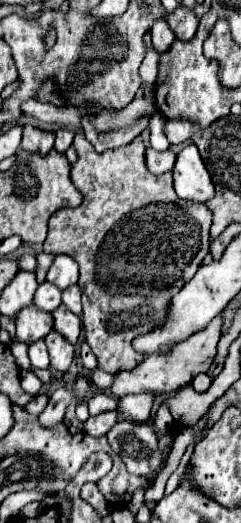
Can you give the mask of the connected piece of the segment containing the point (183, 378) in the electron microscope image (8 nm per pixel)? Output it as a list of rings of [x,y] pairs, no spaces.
[[[223,313],[217,315],[207,329],[191,335],[187,341],[175,345],[169,353],[163,355],[151,355],[145,357],[145,361],[141,361],[137,367],[133,367],[131,371],[123,371],[115,377],[113,381],[113,393],[115,397],[125,397],[129,393],[141,393],[141,391],[155,391],[155,393],[173,393],[177,387],[183,387],[185,383],[189,383],[197,373],[207,373],[213,357],[217,353],[217,343],[221,339],[221,323],[223,323]]]

